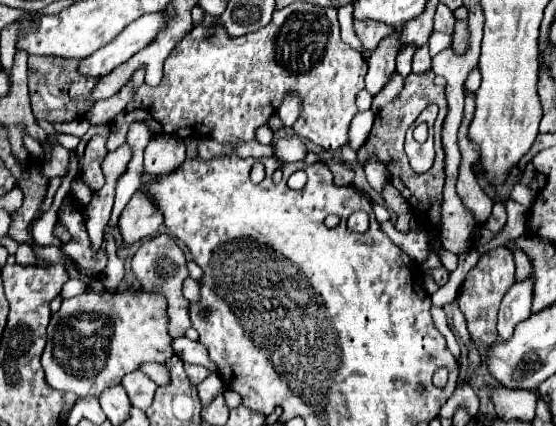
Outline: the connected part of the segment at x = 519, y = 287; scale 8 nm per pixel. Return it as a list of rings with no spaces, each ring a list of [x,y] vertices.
[[[531,273],[527,279],[515,281],[507,291],[507,295],[503,297],[497,321],[497,331],[503,341],[509,341],[513,337],[515,325],[531,315],[533,287],[535,287],[535,275]]]

